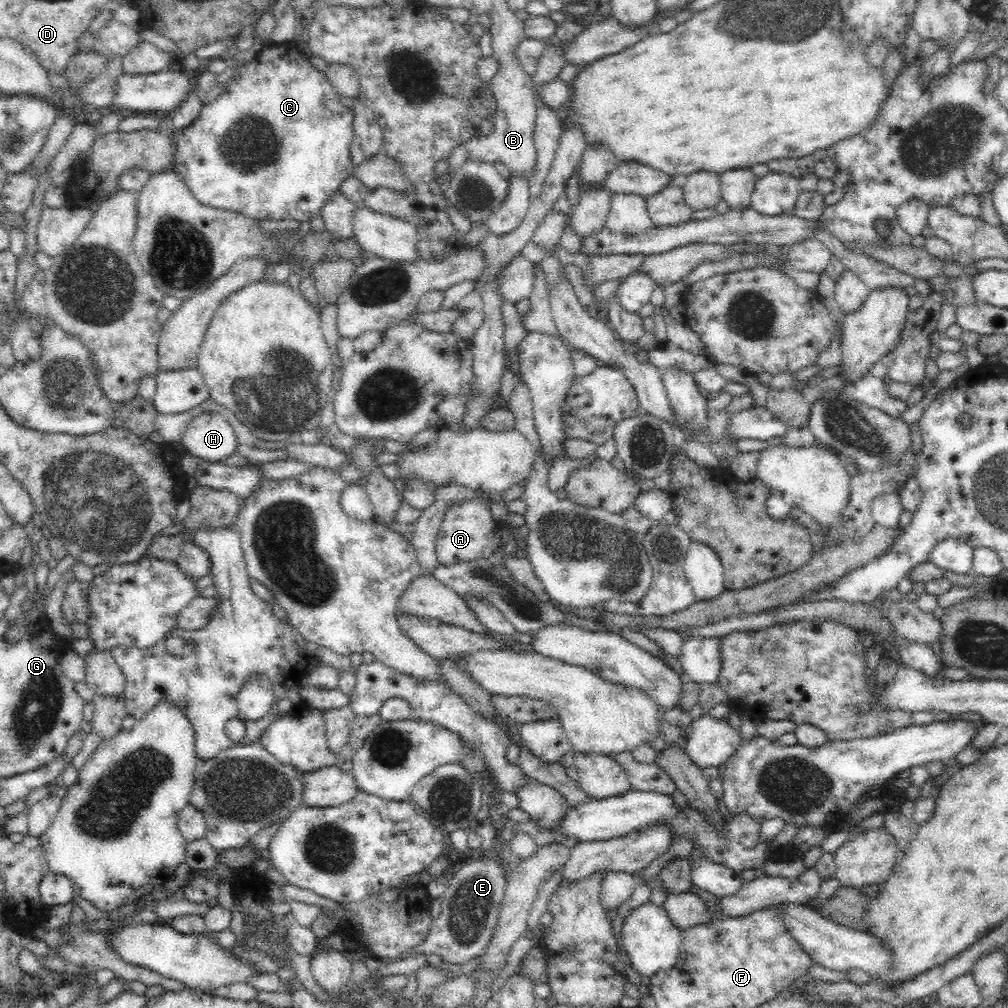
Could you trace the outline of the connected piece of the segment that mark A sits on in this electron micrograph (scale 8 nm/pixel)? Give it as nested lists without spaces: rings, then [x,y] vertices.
[[[466,499],[452,503],[445,512],[444,520],[436,536],[436,558],[439,564],[449,565],[474,561],[492,556],[497,548],[494,533],[498,523],[490,515],[490,502],[482,499]]]

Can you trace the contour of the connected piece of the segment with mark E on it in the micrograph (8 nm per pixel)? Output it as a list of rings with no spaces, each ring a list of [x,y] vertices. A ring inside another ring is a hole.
[[[484,857],[483,860],[464,863],[460,870],[452,872],[452,878],[446,884],[444,893],[441,896],[440,914],[438,918],[433,920],[428,936],[411,951],[399,954],[399,960],[420,954],[436,954],[436,956],[440,956],[443,963],[456,964],[456,966],[462,967],[466,962],[470,962],[472,958],[479,956],[492,938],[494,927],[498,922],[500,907],[504,900],[506,885],[506,870],[497,859]]]

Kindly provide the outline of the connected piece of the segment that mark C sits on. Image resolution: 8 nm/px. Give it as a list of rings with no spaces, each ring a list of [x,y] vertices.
[[[296,40],[286,43],[270,42],[265,44],[250,62],[237,68],[235,75],[224,86],[224,92],[216,100],[203,106],[200,117],[193,124],[178,129],[174,134],[171,141],[174,144],[173,172],[184,181],[195,199],[206,206],[222,210],[233,210],[261,223],[265,220],[273,221],[276,226],[286,224],[288,220],[314,221],[319,217],[319,212],[326,204],[326,200],[330,196],[334,196],[343,181],[350,176],[354,176],[355,168],[353,168],[349,150],[352,141],[356,141],[354,135],[354,108],[345,106],[343,100],[338,101],[337,91],[331,85],[325,73],[320,72],[310,60],[304,57]]]

